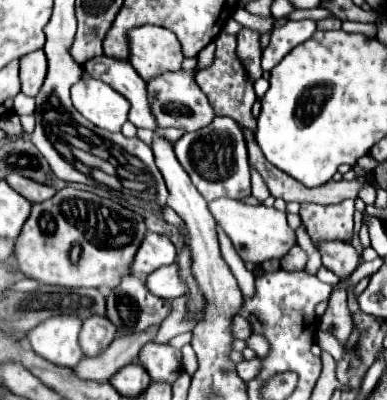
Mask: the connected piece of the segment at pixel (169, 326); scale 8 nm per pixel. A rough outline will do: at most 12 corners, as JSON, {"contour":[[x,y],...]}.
{"contour":[[185,299],[171,301],[171,313],[161,323],[155,343],[191,331],[195,325],[185,321]]}

